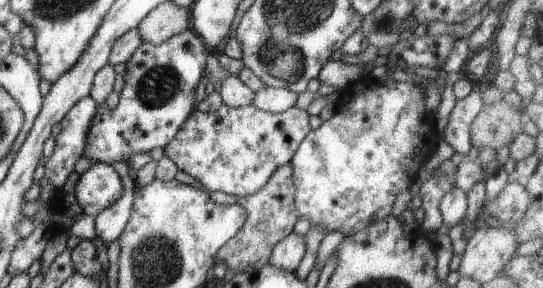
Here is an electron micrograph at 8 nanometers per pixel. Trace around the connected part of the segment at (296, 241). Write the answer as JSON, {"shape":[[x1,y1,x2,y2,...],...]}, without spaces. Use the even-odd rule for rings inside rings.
{"shape":[[292,231,286,238,283,238,272,250,269,264,276,268,292,270,295,272,304,258,307,246,307,238]]}

